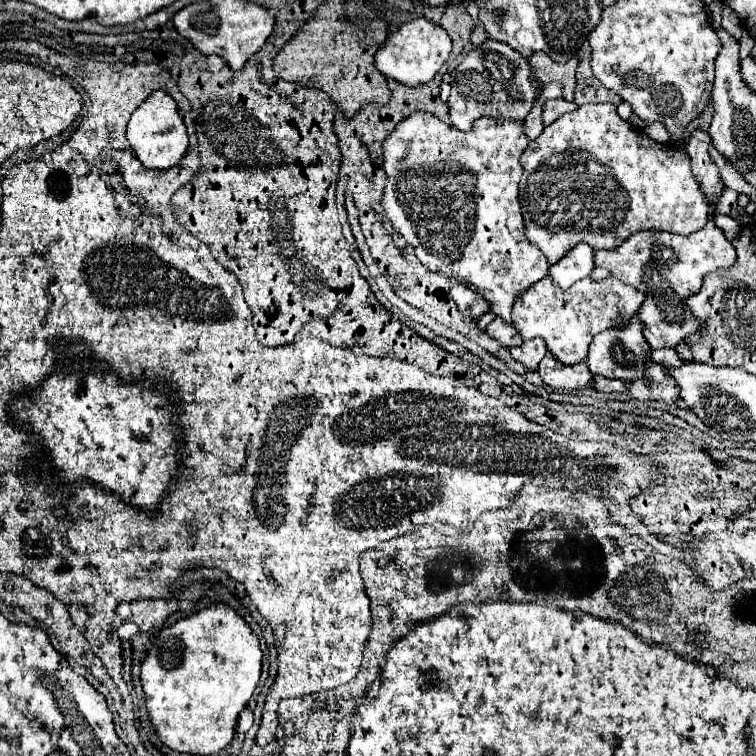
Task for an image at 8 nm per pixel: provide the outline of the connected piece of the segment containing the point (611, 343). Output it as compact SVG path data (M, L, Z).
M635 314L634 323L626 328L608 329L598 334L597 339L593 339L593 343L589 345L587 367L593 375L603 375L609 379L621 379L621 381L633 383L645 377L645 367L649 359L651 359L651 347L641 333L641 321Z

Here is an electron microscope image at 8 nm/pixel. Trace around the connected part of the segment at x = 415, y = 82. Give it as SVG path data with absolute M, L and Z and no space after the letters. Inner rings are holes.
M417 17L401 25L397 33L387 37L387 43L375 55L375 67L387 79L395 79L407 87L419 87L433 81L441 65L447 61L449 53L451 53L451 39L447 31L439 25L433 25L425 17Z

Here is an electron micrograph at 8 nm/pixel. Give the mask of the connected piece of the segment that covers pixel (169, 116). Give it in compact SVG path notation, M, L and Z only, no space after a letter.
M165 91L151 93L145 99L145 103L137 107L137 111L131 115L127 125L127 141L135 157L149 169L169 169L183 159L189 147L185 123L177 111L175 101Z

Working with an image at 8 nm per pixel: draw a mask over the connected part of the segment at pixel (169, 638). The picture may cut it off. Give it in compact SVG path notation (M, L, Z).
M215 603L161 629L141 665L147 719L161 743L177 753L215 755L233 741L239 713L261 675L259 639L229 605Z

